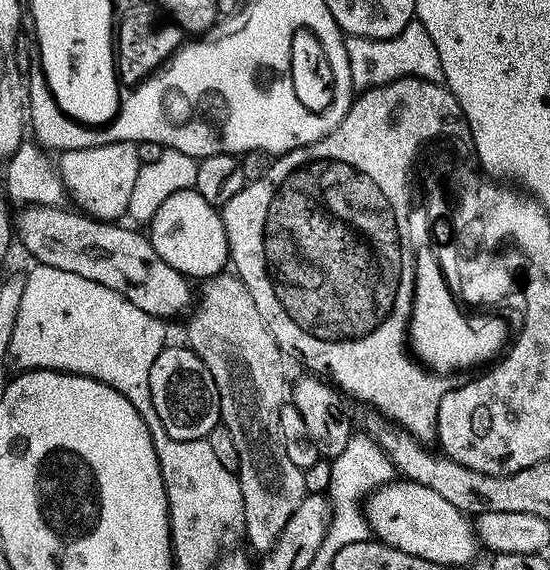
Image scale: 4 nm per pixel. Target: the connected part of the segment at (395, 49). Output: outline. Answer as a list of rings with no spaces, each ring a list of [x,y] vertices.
[[[412,20],[397,36],[373,40],[352,38],[345,41],[345,52],[349,56],[349,76],[356,91],[372,90],[402,78],[424,78],[430,82],[443,82],[441,56],[433,36],[417,20]]]

